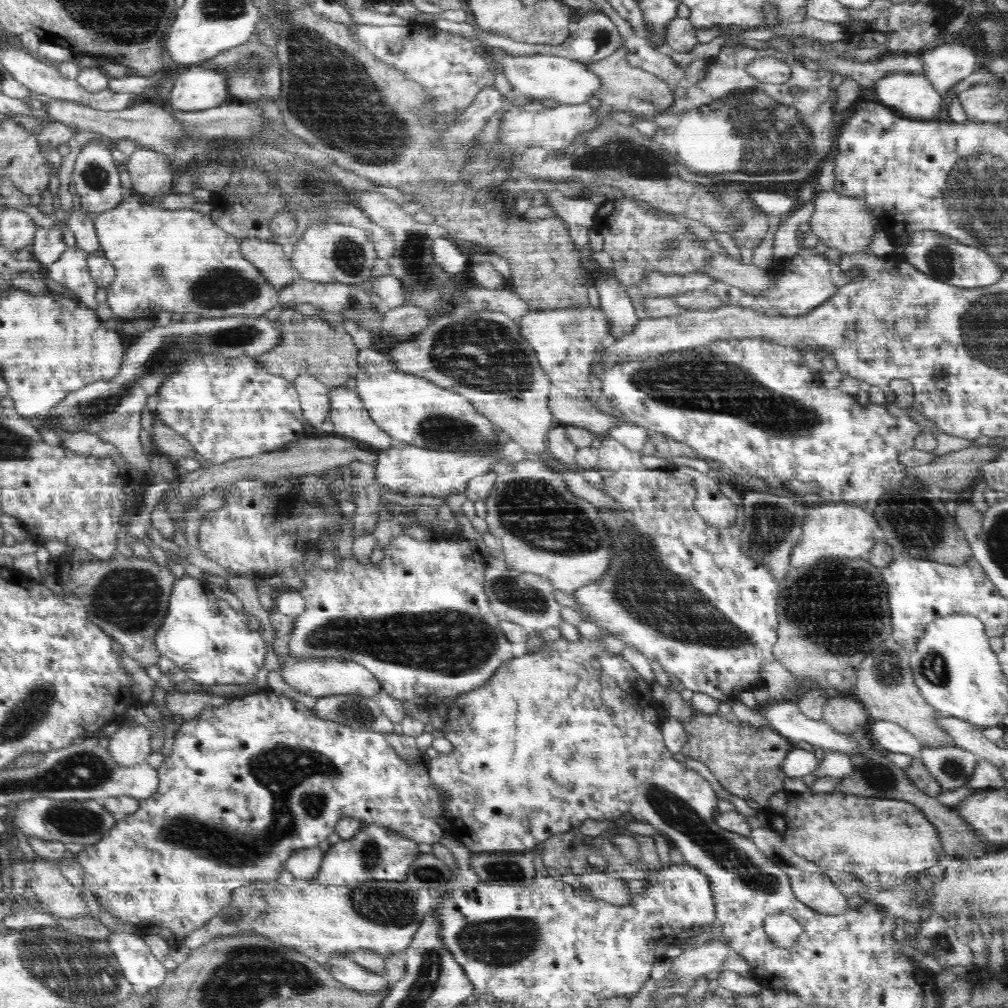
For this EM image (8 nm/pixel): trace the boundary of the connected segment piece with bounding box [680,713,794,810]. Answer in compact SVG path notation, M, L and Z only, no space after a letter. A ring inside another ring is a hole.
M697 713L683 722L687 741L680 752L687 758L703 762L720 784L730 793L740 798L751 798L763 810L775 792L782 791L784 778L781 766L785 756L793 749L785 736L770 728L744 727L730 723L726 716Z

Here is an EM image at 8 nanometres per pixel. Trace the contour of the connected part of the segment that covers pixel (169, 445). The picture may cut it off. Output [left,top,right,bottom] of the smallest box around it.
[152,417,195,462]

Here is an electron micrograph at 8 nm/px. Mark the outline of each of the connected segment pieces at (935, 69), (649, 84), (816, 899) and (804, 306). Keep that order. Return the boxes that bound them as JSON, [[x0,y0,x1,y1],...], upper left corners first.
[[920,42,982,94],[588,46,674,115],[785,866,849,915],[704,247,850,317]]

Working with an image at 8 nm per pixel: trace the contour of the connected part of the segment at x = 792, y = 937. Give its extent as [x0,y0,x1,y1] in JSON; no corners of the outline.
[763,913,804,948]

